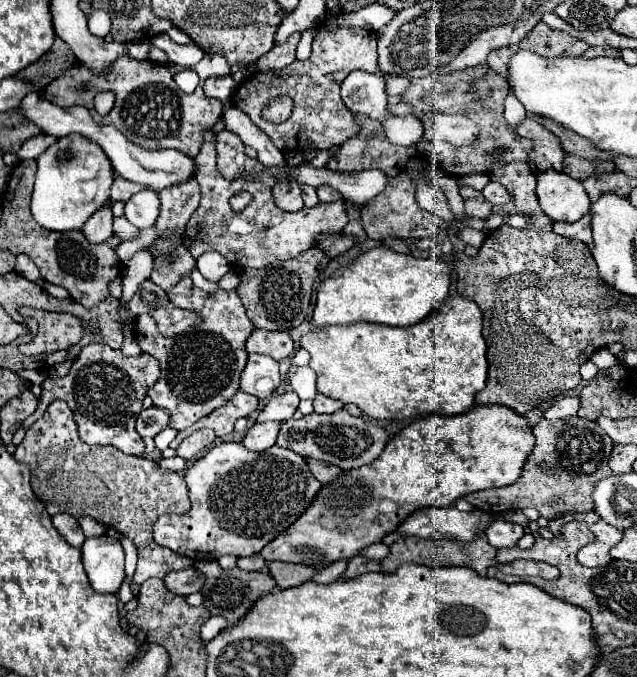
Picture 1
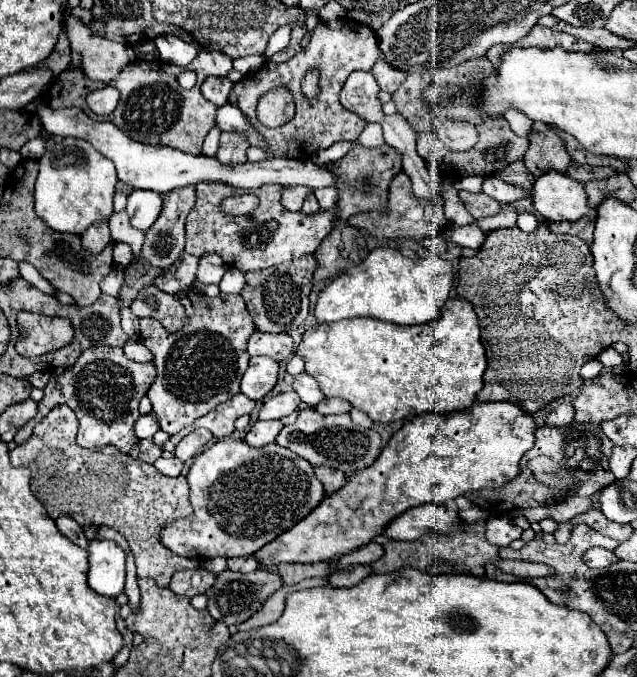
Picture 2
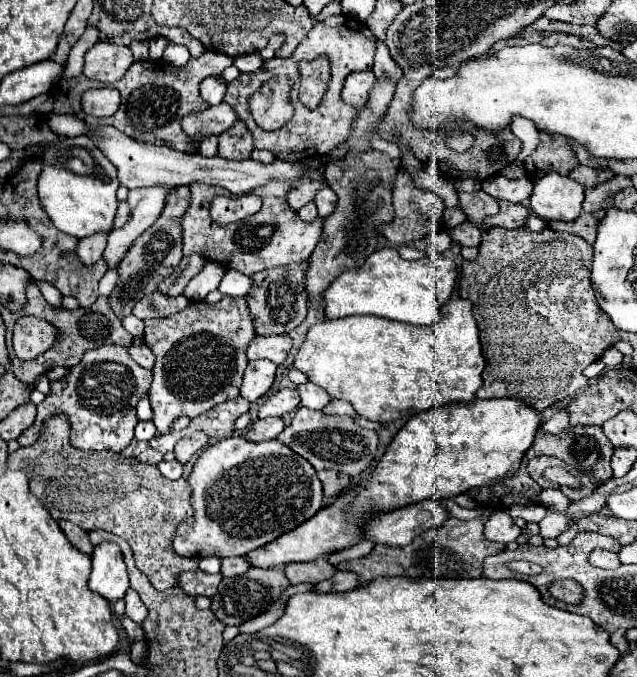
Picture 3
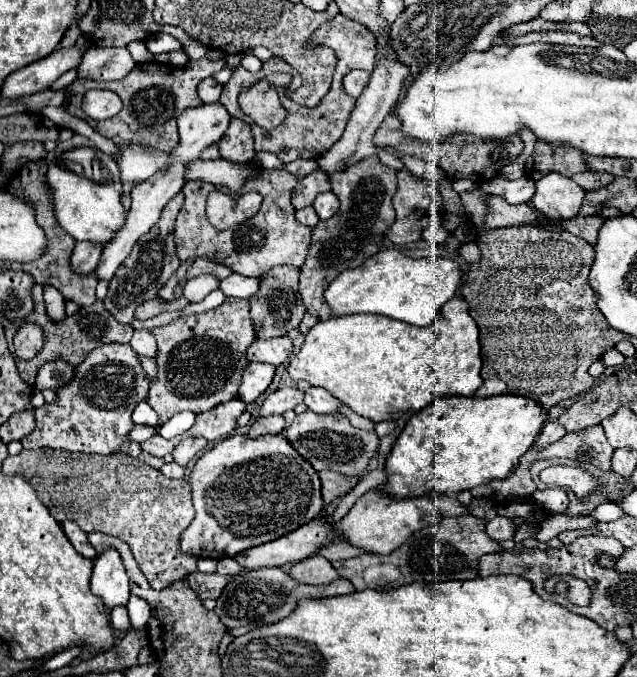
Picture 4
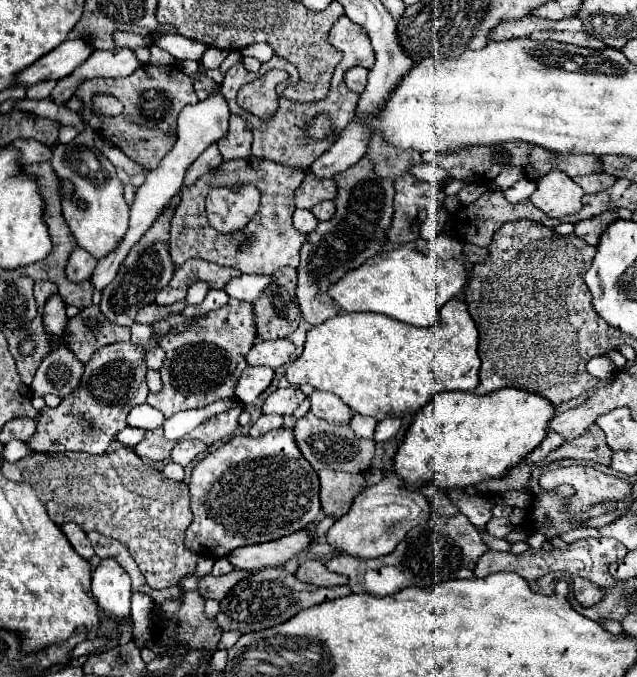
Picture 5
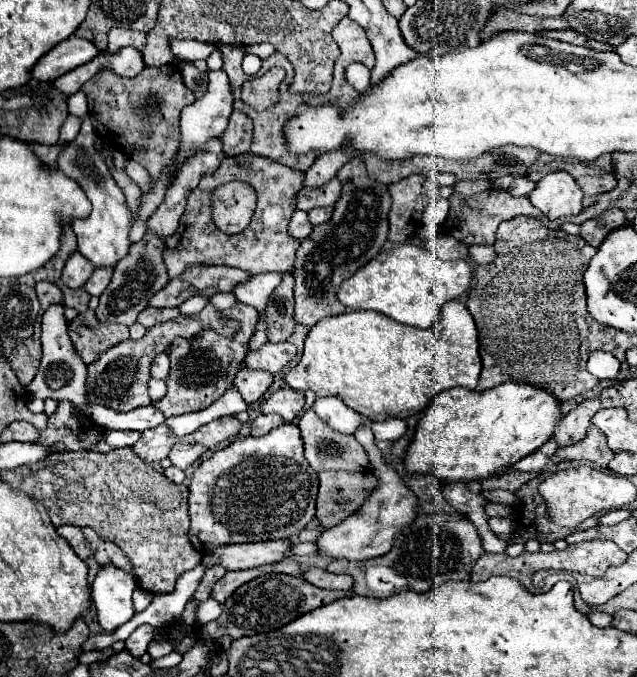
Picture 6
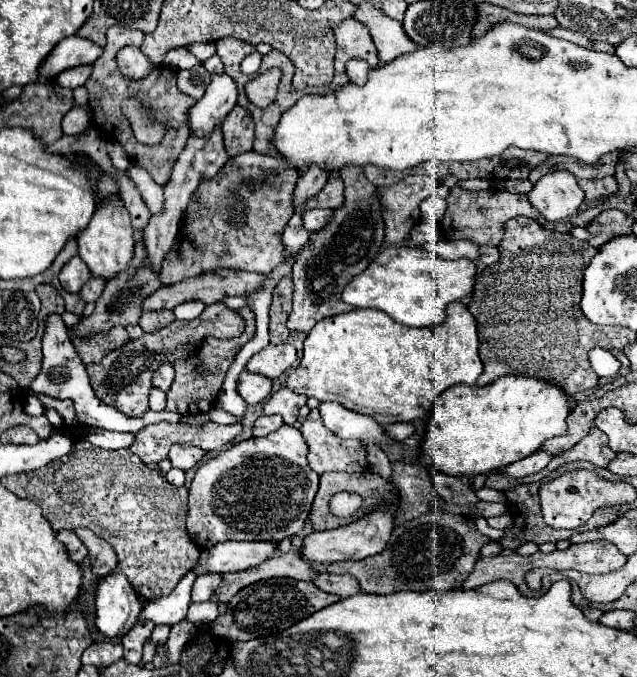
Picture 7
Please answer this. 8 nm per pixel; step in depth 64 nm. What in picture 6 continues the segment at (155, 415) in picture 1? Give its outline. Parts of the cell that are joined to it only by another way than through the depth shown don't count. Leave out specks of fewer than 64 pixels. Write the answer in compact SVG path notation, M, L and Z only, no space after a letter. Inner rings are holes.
M108 430L102 434L102 442L108 444L110 448L126 448L126 446L134 446L134 442L140 438L138 432L116 432L116 430Z

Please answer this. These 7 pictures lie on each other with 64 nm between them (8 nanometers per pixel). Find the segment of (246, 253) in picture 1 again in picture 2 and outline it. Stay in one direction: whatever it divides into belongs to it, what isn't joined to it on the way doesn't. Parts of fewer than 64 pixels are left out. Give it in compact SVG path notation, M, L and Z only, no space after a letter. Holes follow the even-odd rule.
M198 182L198 186L196 186L196 204L194 204L194 208L190 210L190 214L186 218L186 252L188 254L194 254L194 256L218 254L226 262L226 266L238 268L240 272L264 270L264 268L270 268L270 266L276 266L276 264L282 264L282 262L290 262L290 260L300 258L304 254L312 254L320 246L322 238L334 226L332 220L334 220L336 210L328 210L328 212L320 210L312 216L304 216L302 212L290 212L290 210L282 208L282 202L280 202L282 186L278 186L278 184L266 184L266 186L260 186L258 190L252 190L260 198L260 206L252 214L238 216L238 218L224 216L218 206L220 206L222 198L230 196L230 192L236 192L236 190L230 190L230 186L220 184L220 182Z

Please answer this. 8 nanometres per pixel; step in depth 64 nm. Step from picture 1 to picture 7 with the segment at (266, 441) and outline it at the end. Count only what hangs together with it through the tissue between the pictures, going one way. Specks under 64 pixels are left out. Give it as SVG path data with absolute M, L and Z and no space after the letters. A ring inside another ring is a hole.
M260 416L252 428L254 436L268 436L270 432L278 430L282 426L282 416Z

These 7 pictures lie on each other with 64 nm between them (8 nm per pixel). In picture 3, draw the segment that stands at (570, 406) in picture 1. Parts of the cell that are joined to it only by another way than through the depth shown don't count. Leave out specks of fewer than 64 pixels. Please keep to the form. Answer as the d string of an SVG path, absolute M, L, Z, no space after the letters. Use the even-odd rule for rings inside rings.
M566 410L556 412L550 420L546 420L546 422L542 424L544 434L552 434L552 436L562 434L566 428L568 428L568 412L566 412Z

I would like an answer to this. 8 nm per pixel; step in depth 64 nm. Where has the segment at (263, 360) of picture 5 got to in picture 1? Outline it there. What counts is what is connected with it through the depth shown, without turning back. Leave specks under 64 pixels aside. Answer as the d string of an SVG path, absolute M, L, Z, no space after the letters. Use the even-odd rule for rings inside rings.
M254 330L246 342L246 350L252 354L268 354L274 360L284 360L294 354L294 342L288 332Z

